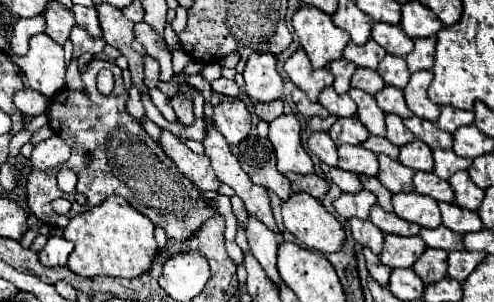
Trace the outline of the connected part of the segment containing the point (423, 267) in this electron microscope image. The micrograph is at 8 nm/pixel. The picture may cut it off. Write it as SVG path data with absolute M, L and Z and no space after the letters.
M425 249L425 253L413 265L415 273L427 283L437 283L441 277L447 277L447 251Z

